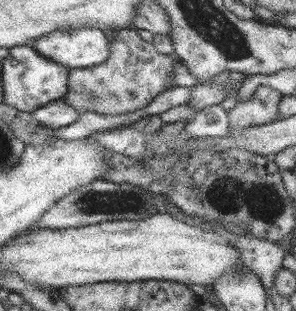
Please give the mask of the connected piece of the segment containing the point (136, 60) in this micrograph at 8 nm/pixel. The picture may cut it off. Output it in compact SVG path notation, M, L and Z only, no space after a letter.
M135 28L121 29L119 36L110 44L110 57L97 66L70 69L68 91L63 100L75 108L79 116L84 112L97 114L127 114L145 108L161 92L172 88L172 74L178 66L183 65L180 58L173 54L161 54L152 42L141 39Z

